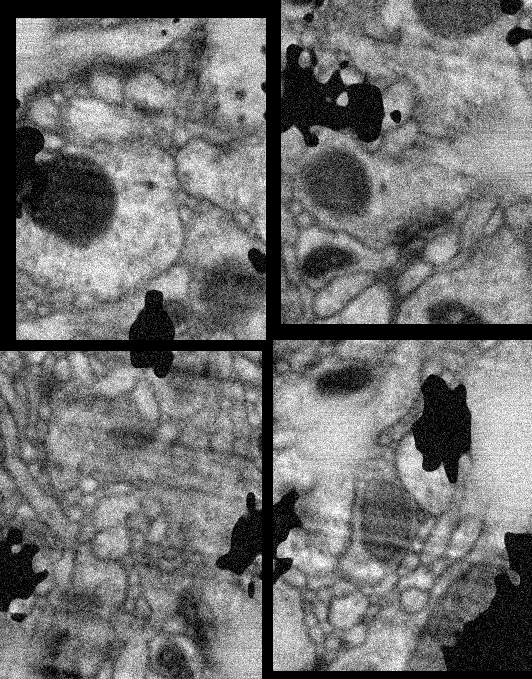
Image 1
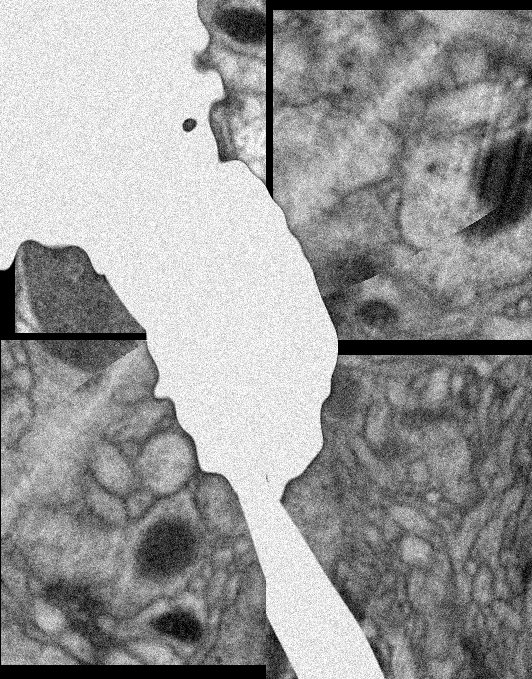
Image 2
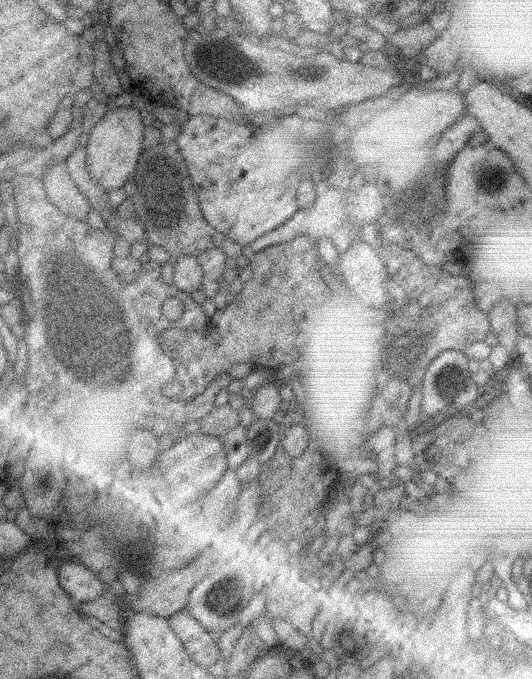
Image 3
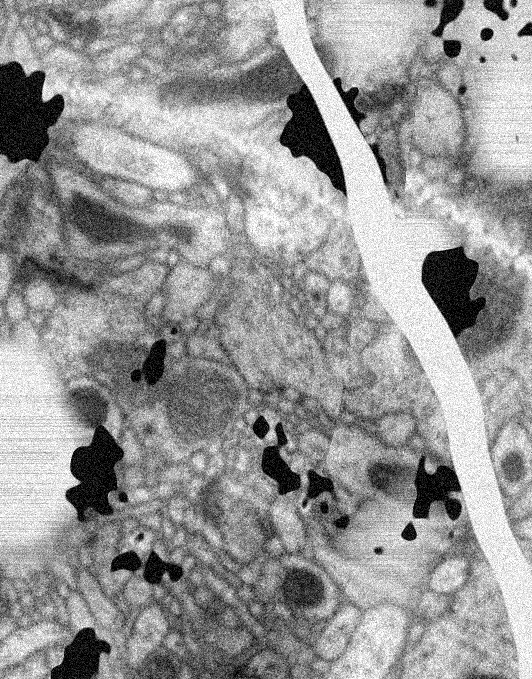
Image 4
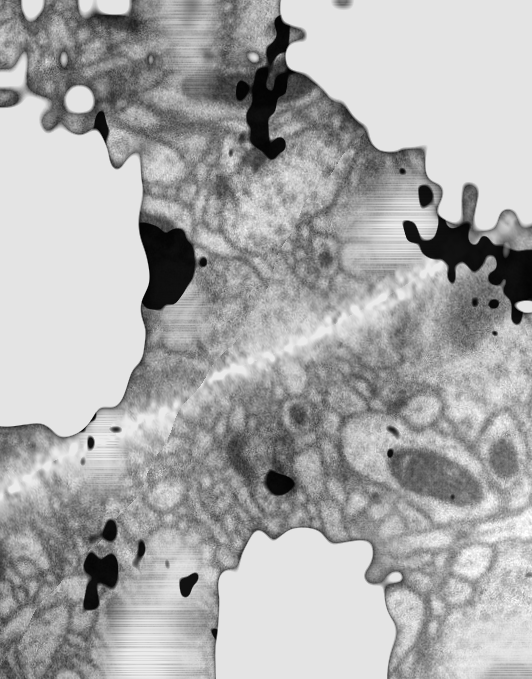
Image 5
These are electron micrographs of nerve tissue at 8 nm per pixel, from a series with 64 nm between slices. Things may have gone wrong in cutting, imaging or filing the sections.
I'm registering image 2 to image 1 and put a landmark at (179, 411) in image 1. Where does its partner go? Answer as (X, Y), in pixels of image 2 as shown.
(345, 423)

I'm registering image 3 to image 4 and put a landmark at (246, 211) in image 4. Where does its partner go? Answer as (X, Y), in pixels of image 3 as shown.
(294, 189)

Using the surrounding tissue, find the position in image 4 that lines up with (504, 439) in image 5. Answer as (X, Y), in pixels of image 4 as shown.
(514, 441)

